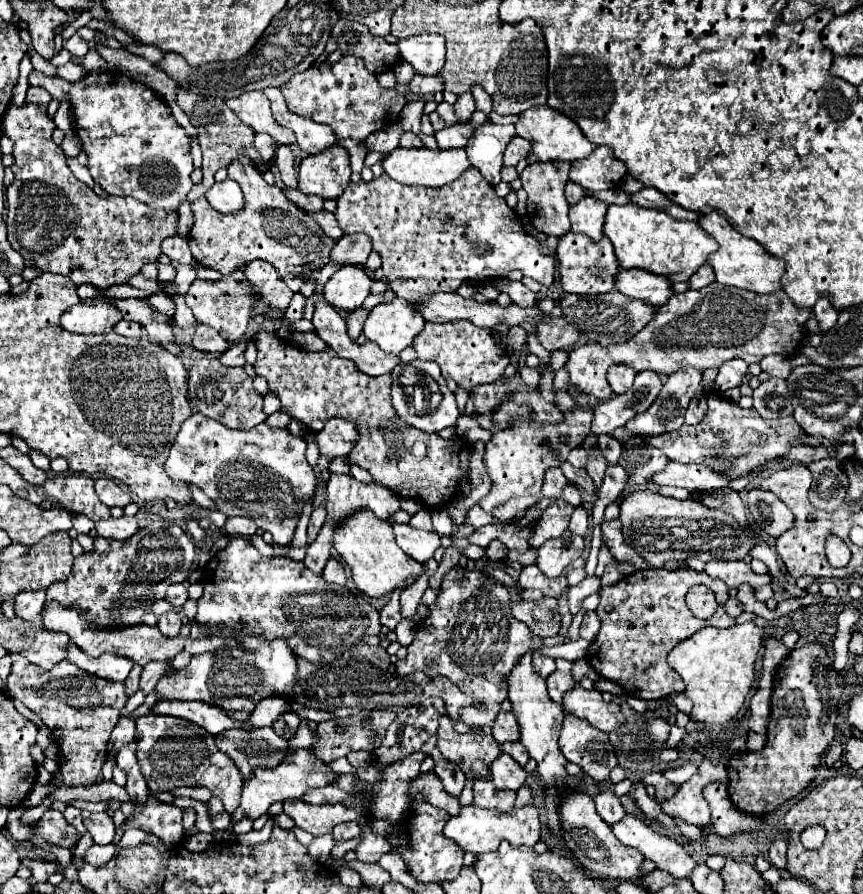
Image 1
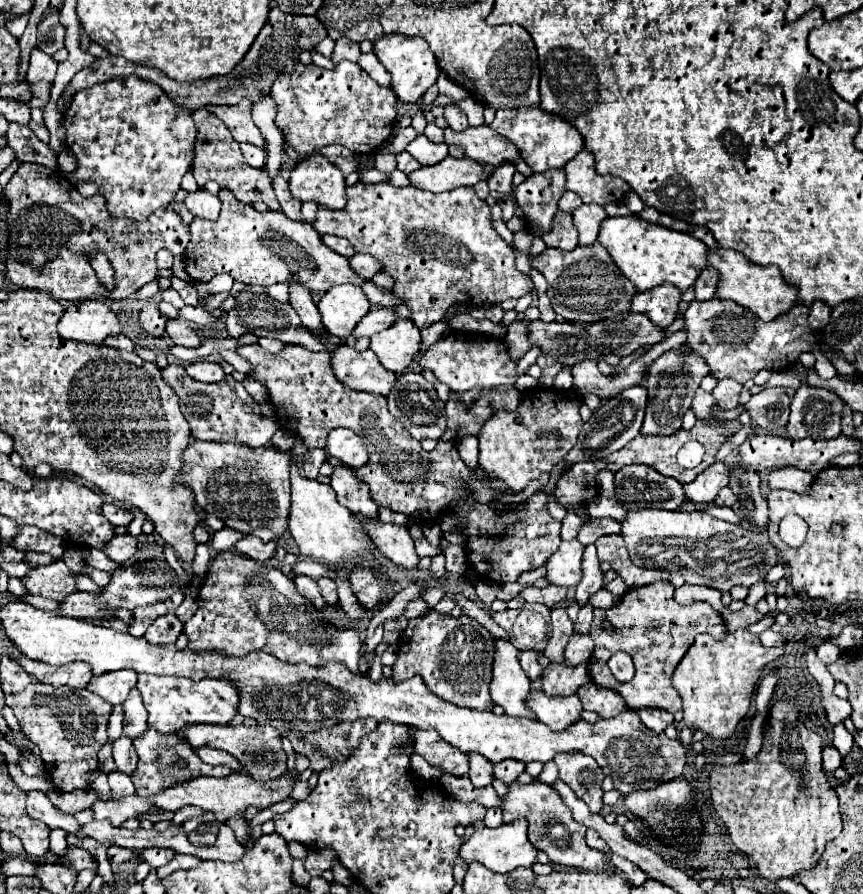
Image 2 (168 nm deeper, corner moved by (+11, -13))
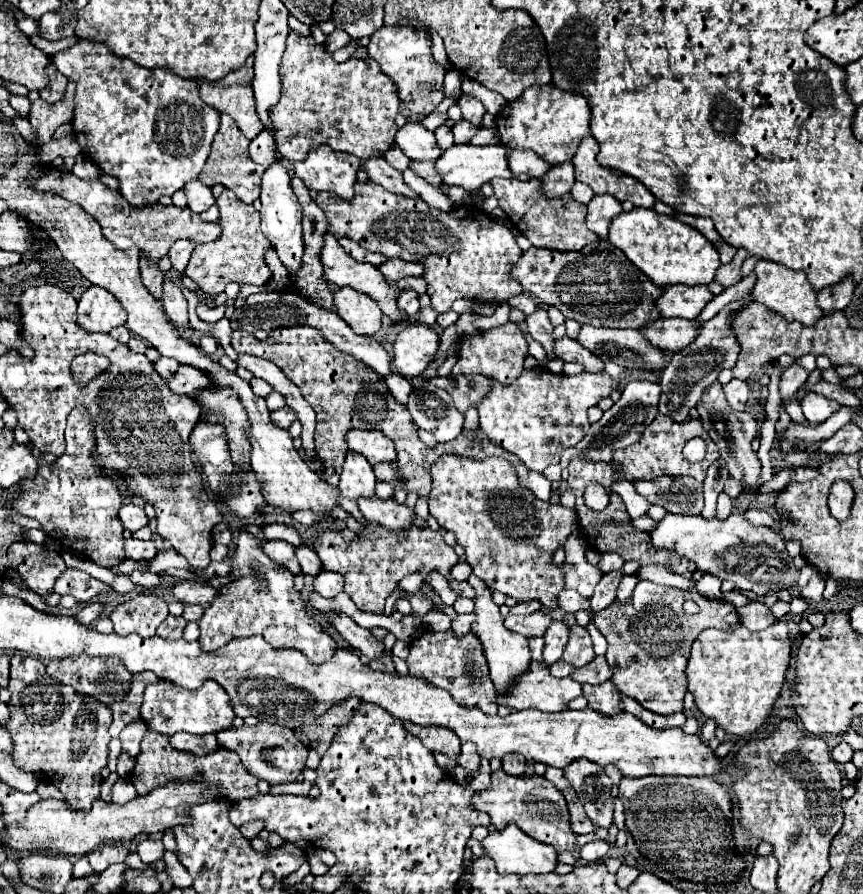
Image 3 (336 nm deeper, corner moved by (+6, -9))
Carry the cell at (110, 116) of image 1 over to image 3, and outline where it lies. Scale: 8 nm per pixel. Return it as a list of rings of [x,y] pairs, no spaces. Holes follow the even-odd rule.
[[[78,40],[74,46],[52,54],[52,64],[76,84],[72,126],[82,152],[98,162],[102,172],[118,178],[120,192],[132,206],[142,208],[160,196],[172,196],[186,180],[200,176],[220,128],[220,114],[202,102],[196,82],[180,78],[168,68],[142,68],[132,60],[122,60],[106,44],[92,40]]]

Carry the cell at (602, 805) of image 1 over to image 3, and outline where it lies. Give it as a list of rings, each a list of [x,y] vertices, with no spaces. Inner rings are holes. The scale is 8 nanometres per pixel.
[[[596,840],[596,842],[588,842],[584,848],[582,848],[582,860],[586,862],[600,862],[604,860],[608,854],[608,844],[604,840]]]

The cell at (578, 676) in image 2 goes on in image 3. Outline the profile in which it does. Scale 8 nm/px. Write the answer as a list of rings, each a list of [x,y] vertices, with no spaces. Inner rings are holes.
[[[596,656],[588,666],[574,670],[572,678],[578,680],[580,684],[584,684],[584,682],[586,684],[602,684],[612,678],[612,670],[610,670],[604,656]]]

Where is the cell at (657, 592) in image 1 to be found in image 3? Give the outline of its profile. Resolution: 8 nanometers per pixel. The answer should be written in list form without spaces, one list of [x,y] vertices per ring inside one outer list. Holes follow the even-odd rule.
[[[640,580],[626,604],[612,602],[606,610],[596,614],[594,624],[608,640],[606,660],[614,672],[612,682],[618,692],[634,698],[642,708],[654,714],[668,716],[684,710],[684,694],[688,690],[684,670],[698,634],[706,628],[734,630],[740,626],[740,618],[736,608],[726,600],[704,598],[694,588],[678,590]],[[686,600],[694,600],[700,612],[692,616],[684,614],[682,604]]]

